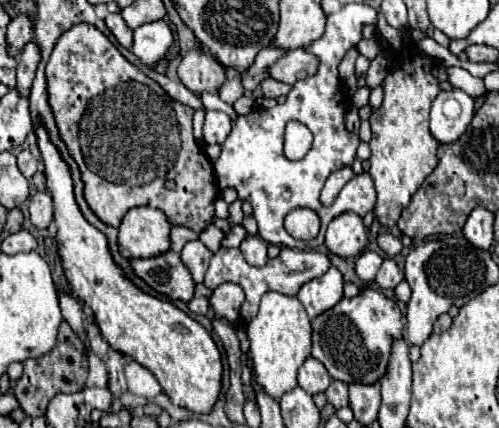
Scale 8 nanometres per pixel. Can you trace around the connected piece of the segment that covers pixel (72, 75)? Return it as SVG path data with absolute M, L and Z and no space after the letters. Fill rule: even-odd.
M76 24L60 36L46 68L46 80L60 136L66 140L68 150L82 172L84 196L104 224L118 228L124 214L136 206L158 208L174 226L186 226L194 232L202 232L208 224L212 224L214 200L220 190L218 184L214 184L216 176L212 162L192 136L192 108L172 100L154 80L132 66L98 28L92 28L90 24ZM168 180L174 180L176 188L166 188Z

